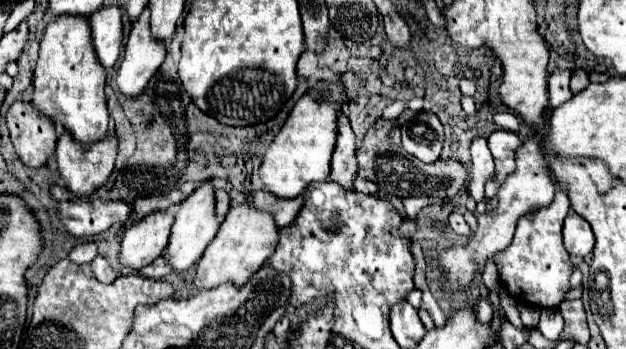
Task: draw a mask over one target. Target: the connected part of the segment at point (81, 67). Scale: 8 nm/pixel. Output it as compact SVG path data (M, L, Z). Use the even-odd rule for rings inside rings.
M59 16L49 20L41 38L39 60L33 76L35 108L55 122L61 122L61 126L65 126L79 142L97 142L107 134L109 124L105 82L107 72L101 62L97 62L89 18Z

